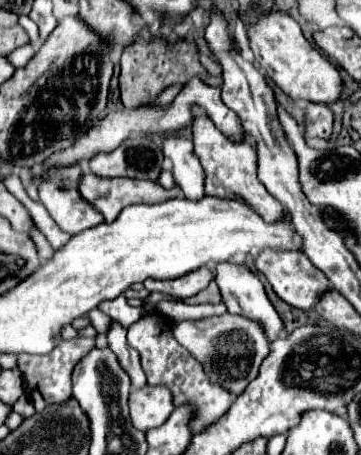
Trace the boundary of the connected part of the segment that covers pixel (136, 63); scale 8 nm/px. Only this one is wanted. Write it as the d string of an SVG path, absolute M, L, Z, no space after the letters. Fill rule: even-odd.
M152 39L150 43L136 41L132 47L124 49L122 59L120 59L120 67L122 67L122 73L120 73L120 93L122 93L122 97L120 99L122 99L126 109L136 109L136 107L148 105L168 85L174 85L174 83L184 85L192 77L200 77L202 81L208 81L212 87L220 87L222 85L222 77L210 75L200 65L196 47L188 45L188 43L180 43L180 45L168 47L166 43L162 43L158 39Z

